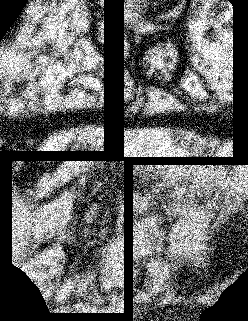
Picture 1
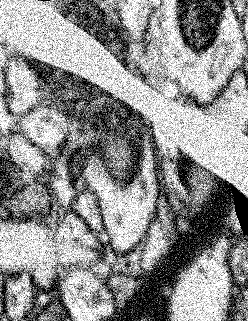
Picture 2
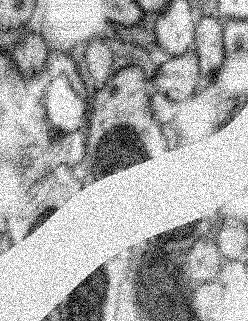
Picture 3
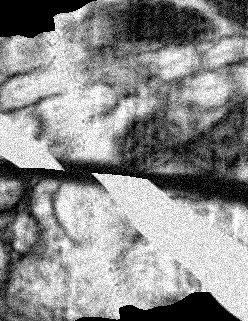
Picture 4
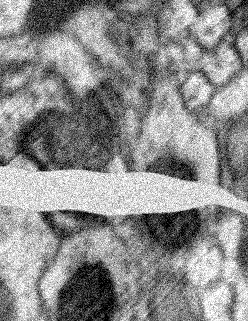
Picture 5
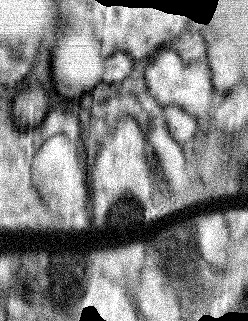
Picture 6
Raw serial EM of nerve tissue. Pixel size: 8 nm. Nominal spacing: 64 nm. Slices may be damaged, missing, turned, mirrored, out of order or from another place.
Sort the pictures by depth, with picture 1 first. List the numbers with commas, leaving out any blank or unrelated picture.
1, 4, 6, 3, 2, 5

